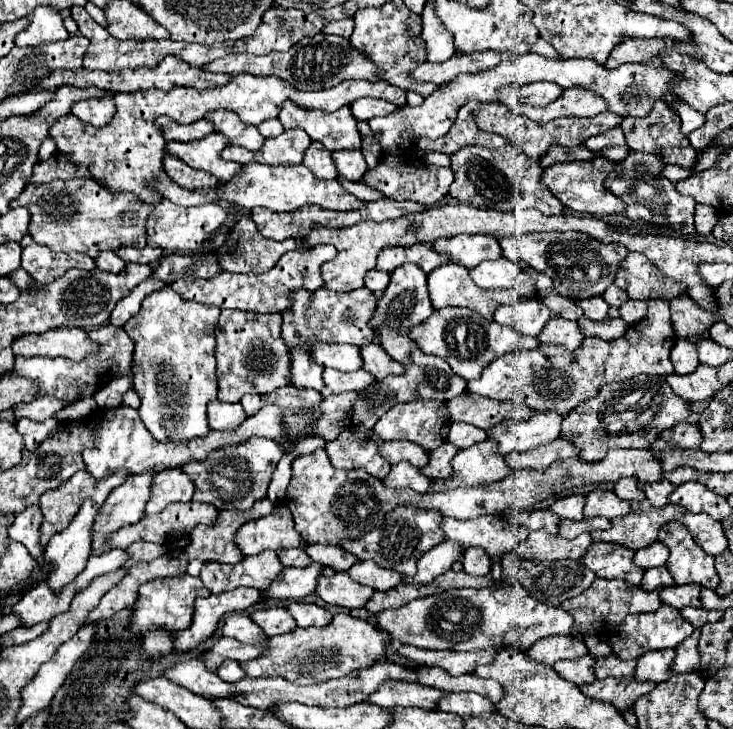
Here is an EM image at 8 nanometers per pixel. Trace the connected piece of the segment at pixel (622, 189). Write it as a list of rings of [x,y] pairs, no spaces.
[[[629,152],[629,156],[621,164],[623,164],[621,176],[615,176],[615,172],[613,172],[605,182],[605,188],[609,188],[615,196],[619,196],[625,202],[625,206],[627,206],[625,216],[629,216],[633,222],[667,226],[669,230],[683,234],[683,236],[695,234],[695,224],[693,224],[695,202],[689,196],[677,194],[675,184],[661,176],[665,162],[657,154]]]

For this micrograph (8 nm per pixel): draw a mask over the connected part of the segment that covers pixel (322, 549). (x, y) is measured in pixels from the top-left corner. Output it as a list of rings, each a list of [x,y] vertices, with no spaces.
[[[313,544],[307,546],[307,554],[311,556],[313,562],[321,562],[323,566],[335,568],[337,572],[345,572],[349,570],[355,562],[359,562],[357,556],[353,556],[351,552],[339,548],[339,546],[323,546],[323,544]]]

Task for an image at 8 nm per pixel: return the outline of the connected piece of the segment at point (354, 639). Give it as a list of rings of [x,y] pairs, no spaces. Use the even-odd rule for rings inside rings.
[[[337,614],[333,622],[323,628],[295,628],[293,632],[273,636],[269,640],[269,654],[243,662],[241,668],[251,678],[281,676],[289,682],[297,682],[299,686],[307,686],[345,676],[357,666],[371,666],[373,662],[383,658],[387,642],[389,636],[379,628],[373,628],[369,622],[353,618],[349,614]]]

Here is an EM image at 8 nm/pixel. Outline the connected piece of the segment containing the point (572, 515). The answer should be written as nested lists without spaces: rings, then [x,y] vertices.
[[[571,494],[571,496],[555,500],[549,510],[553,514],[557,514],[559,518],[581,520],[583,518],[583,504],[585,504],[585,496],[583,494]]]

